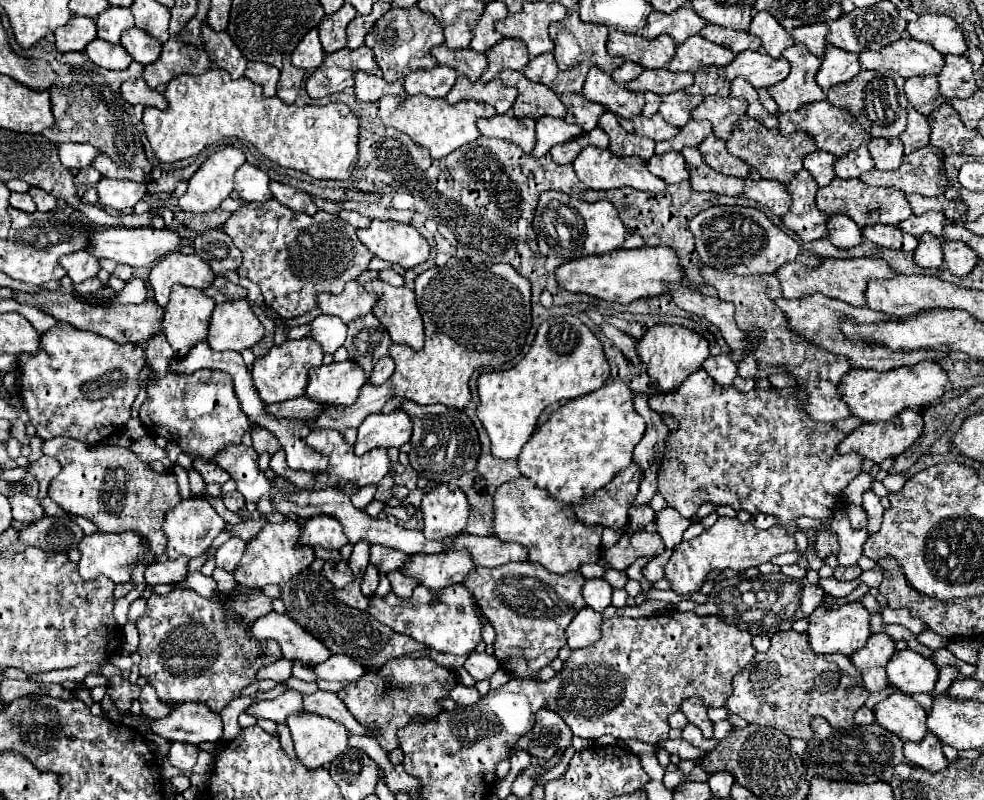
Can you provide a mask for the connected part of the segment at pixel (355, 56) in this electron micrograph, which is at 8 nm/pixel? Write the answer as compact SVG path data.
M369 47L359 49L343 49L325 57L325 61L309 75L307 93L313 99L321 99L331 93L339 93L347 87L353 87L353 73L367 71L377 73L379 65Z

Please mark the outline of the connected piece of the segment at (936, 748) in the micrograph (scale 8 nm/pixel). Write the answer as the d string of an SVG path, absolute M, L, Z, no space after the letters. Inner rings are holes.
M927 733L927 737L919 743L905 743L903 749L907 761L927 771L937 773L949 765L949 759L941 751L941 741L933 733Z

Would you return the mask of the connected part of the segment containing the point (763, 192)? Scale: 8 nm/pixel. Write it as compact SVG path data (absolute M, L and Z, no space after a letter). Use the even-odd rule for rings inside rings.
M745 179L743 195L757 201L759 205L771 209L779 217L785 215L791 205L791 197L789 197L785 185L779 181L771 181L771 179L759 179L759 181Z

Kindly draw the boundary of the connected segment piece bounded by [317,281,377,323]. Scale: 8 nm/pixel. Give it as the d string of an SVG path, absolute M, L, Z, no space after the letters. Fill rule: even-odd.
M349 281L343 293L339 295L331 295L331 293L317 295L317 305L321 313L337 315L345 323L353 321L355 317L363 317L371 313L371 309L375 307L375 301L377 301L375 293L367 293L365 287L359 285L357 281Z

